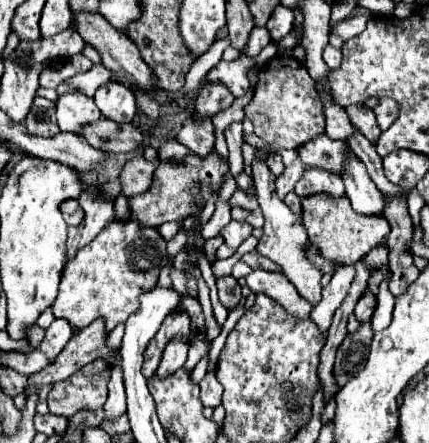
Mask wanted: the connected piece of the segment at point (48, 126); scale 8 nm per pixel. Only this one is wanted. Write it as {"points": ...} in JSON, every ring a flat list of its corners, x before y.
{"points":[[32,107,32,111,24,119,24,125,32,135,38,137,54,137,56,133,60,133,60,129,56,127,56,107]]}

